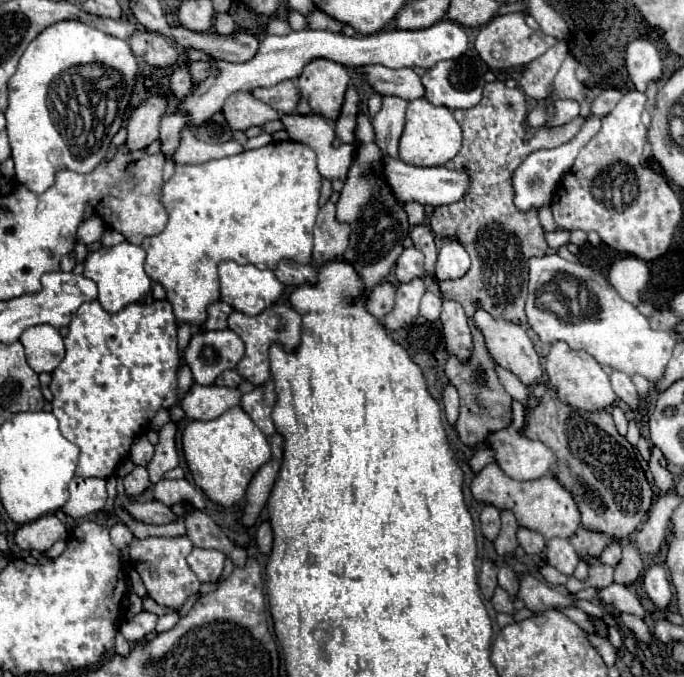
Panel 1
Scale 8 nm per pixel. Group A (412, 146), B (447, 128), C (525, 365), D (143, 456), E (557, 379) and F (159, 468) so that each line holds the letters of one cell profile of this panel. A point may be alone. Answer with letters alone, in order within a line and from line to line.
A B
C
D
E
F

